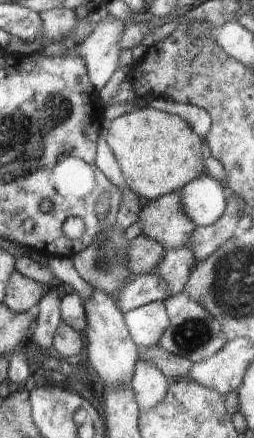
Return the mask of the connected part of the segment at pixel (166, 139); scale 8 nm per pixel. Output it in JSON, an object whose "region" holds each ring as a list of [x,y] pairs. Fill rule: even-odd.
{"region":[[[148,107],[125,113],[122,117],[113,120],[106,136],[106,143],[119,163],[125,182],[144,202],[158,199],[167,193],[178,192],[188,182],[206,173],[201,152],[203,141],[181,117]]]}

